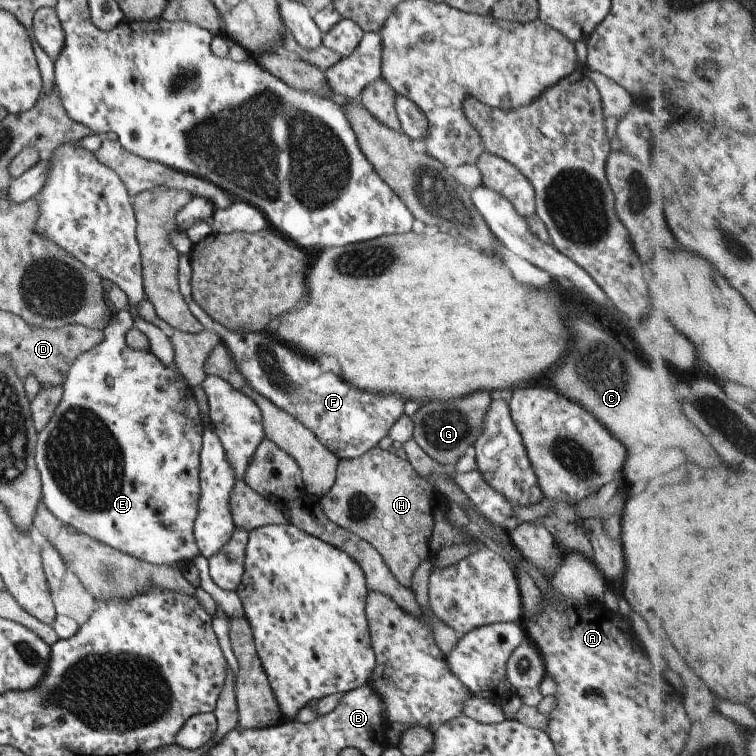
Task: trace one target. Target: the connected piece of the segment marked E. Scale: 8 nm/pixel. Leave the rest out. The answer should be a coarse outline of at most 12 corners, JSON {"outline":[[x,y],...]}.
{"outline":[[127,309],[36,434],[41,502],[153,565],[199,555],[199,408]]}

